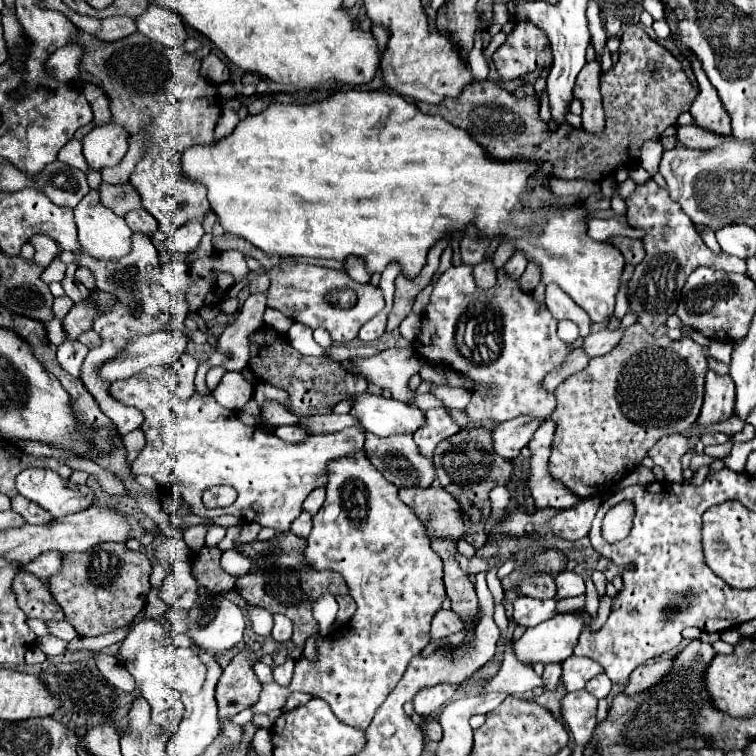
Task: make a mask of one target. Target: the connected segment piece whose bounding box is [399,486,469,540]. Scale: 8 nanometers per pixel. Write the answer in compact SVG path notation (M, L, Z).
M403 486L399 488L399 498L417 512L421 522L429 522L439 536L461 540L469 534L459 512L459 502L455 502L447 490L433 486Z

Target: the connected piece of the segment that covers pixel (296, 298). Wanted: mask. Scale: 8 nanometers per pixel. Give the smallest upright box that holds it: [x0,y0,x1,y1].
[267,264,385,344]

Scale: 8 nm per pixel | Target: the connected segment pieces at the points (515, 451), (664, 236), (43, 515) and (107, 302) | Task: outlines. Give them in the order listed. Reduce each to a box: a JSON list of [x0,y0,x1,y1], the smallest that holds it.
[[493,416,543,460],[627,180,747,332],[11,496,51,524],[63,290,115,340]]

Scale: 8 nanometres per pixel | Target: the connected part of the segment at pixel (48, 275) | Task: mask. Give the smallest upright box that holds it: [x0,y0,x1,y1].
[43,248,67,284]

